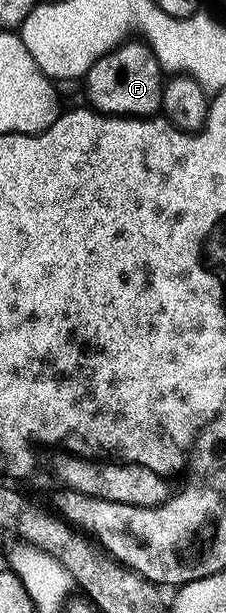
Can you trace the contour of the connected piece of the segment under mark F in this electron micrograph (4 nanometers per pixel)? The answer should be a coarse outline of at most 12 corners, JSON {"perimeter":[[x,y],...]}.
{"perimeter":[[127,39],[84,78],[111,117],[153,117],[164,74],[142,39]]}

